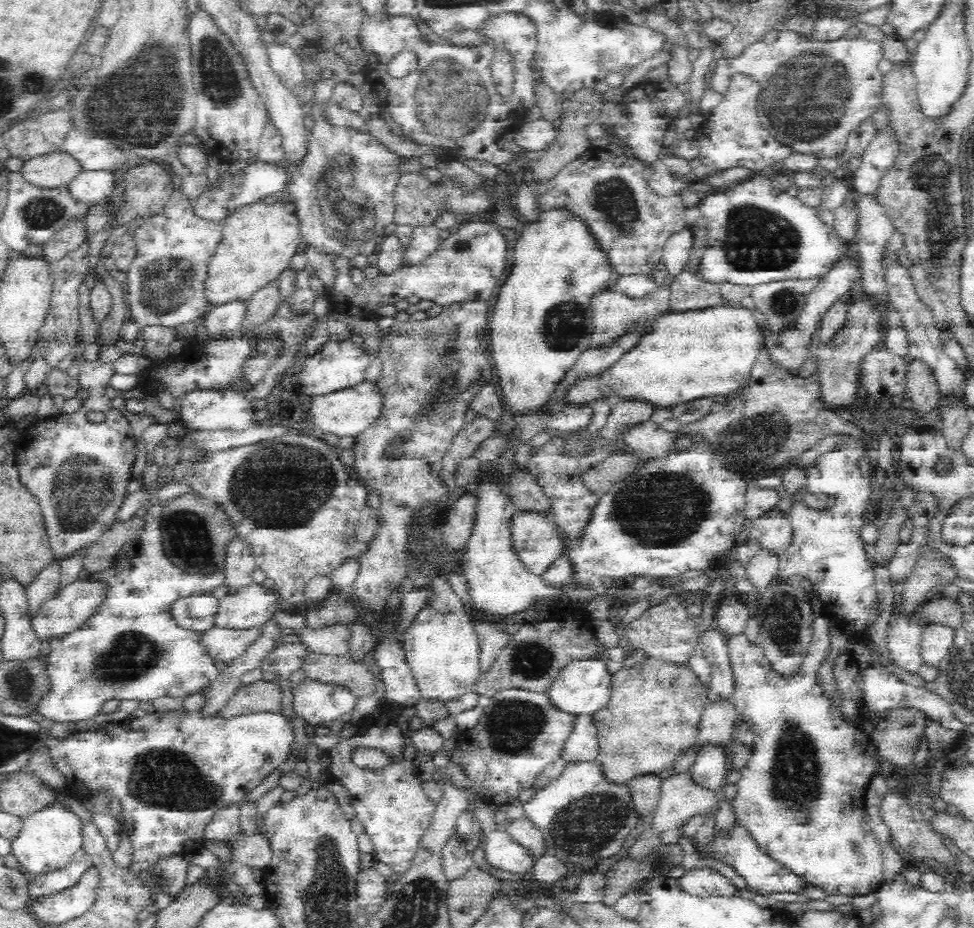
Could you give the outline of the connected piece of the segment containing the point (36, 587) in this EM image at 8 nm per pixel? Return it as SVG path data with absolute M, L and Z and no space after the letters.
M50 561L37 575L36 578L26 586L28 601L28 613L30 618L38 612L38 608L47 600L56 596L60 589L60 561Z

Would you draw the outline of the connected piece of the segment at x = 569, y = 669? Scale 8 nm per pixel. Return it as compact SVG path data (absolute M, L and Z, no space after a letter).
M604 656L596 659L573 660L558 671L556 678L544 693L552 706L560 712L576 716L593 715L608 704L611 676L612 674L607 671Z

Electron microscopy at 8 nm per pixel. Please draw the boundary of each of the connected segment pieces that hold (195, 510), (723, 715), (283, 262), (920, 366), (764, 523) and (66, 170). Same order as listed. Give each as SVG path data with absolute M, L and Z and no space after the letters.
M184 493L162 503L161 535L166 555L190 573L218 572L225 568L225 546L236 534L222 503L198 493Z
M712 698L701 712L698 723L698 738L694 748L722 747L732 742L739 714L729 700Z
M290 199L268 205L256 203L238 208L223 222L221 239L208 262L204 295L210 307L249 300L258 290L289 268L290 260L302 249L299 220Z
M913 359L907 367L906 397L918 417L935 411L941 402L938 379L932 367L920 359Z
M772 508L764 516L754 520L754 530L750 536L758 544L775 556L780 557L790 546L792 527L788 515L778 508Z
M53 152L25 160L21 173L26 182L40 188L67 187L83 168L80 163L64 152Z

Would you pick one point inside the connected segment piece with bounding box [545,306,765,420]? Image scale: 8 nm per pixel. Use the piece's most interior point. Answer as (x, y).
(684, 356)

